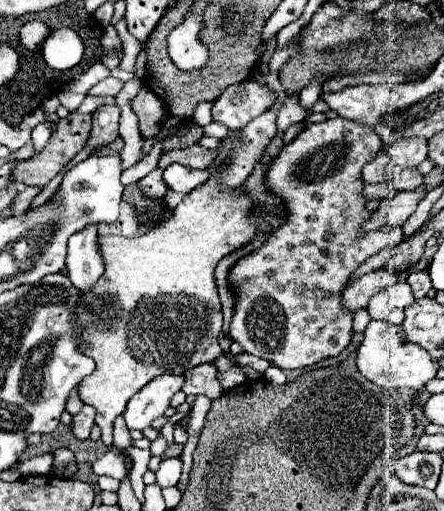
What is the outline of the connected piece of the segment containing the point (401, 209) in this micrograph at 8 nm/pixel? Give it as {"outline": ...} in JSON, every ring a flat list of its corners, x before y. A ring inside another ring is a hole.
{"outline":[[420,185,414,191,398,191,392,199,380,203,380,207,370,215,364,227,360,227,360,231,368,233,392,225,404,225,404,221,416,211,416,205,424,199,424,195,426,195,426,185]]}

